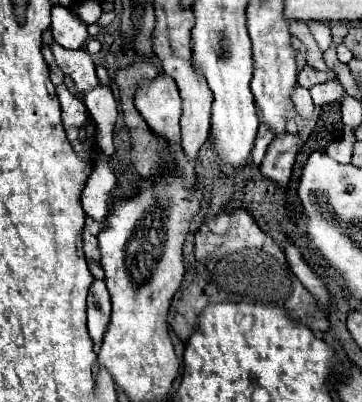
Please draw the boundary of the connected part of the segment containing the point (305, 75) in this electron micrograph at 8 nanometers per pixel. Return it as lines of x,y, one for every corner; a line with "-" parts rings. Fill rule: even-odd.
305,67
305,69
299,71
299,79
297,79
297,83
299,83
301,87
305,87
305,89
309,89
309,87
321,83
321,81
327,81
327,75
321,73
321,71
315,71
313,67

